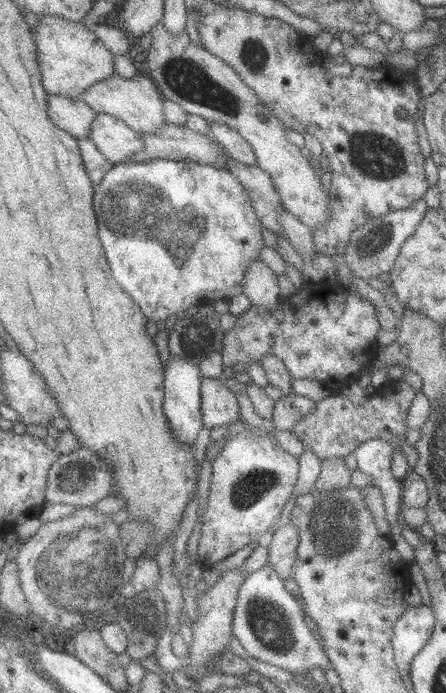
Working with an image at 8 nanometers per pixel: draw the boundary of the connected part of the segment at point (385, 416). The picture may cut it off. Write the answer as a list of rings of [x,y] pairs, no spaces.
[[[403,379],[391,380],[384,384],[379,391],[372,391],[372,399],[364,405],[356,404],[344,394],[332,395],[320,401],[318,409],[312,415],[306,415],[296,425],[295,434],[305,446],[312,446],[320,458],[346,458],[355,453],[364,442],[374,438],[384,438],[396,450],[400,450],[406,457],[411,469],[418,463],[418,449],[406,441],[406,416],[412,406],[418,390],[406,383]]]

